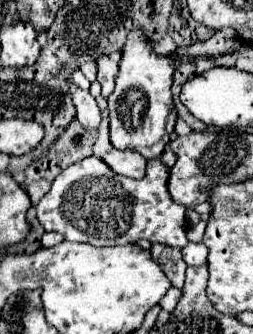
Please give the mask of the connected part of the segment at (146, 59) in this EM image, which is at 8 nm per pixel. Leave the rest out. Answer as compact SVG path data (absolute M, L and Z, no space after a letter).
M133 29L121 49L119 73L115 89L107 97L111 145L115 149L133 149L145 159L161 157L175 127L175 107L171 99L171 83L177 65L175 55L157 55L141 29Z

